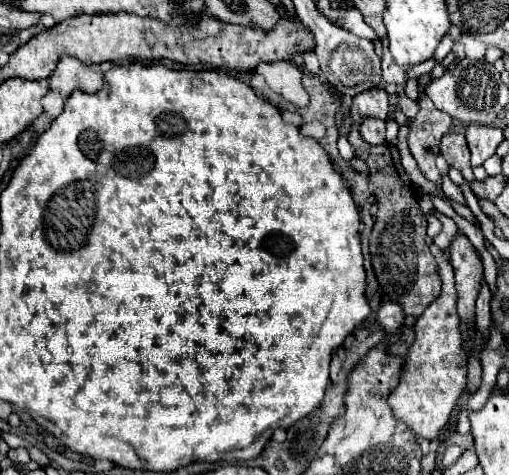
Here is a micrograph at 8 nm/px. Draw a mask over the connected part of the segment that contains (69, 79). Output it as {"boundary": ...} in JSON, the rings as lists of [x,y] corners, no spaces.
{"boundary":[[[64,56],[48,82],[52,90],[58,90],[64,98],[68,98],[74,90],[82,90],[88,94],[98,92],[104,84],[104,74],[98,64],[90,66],[72,56]]]}

